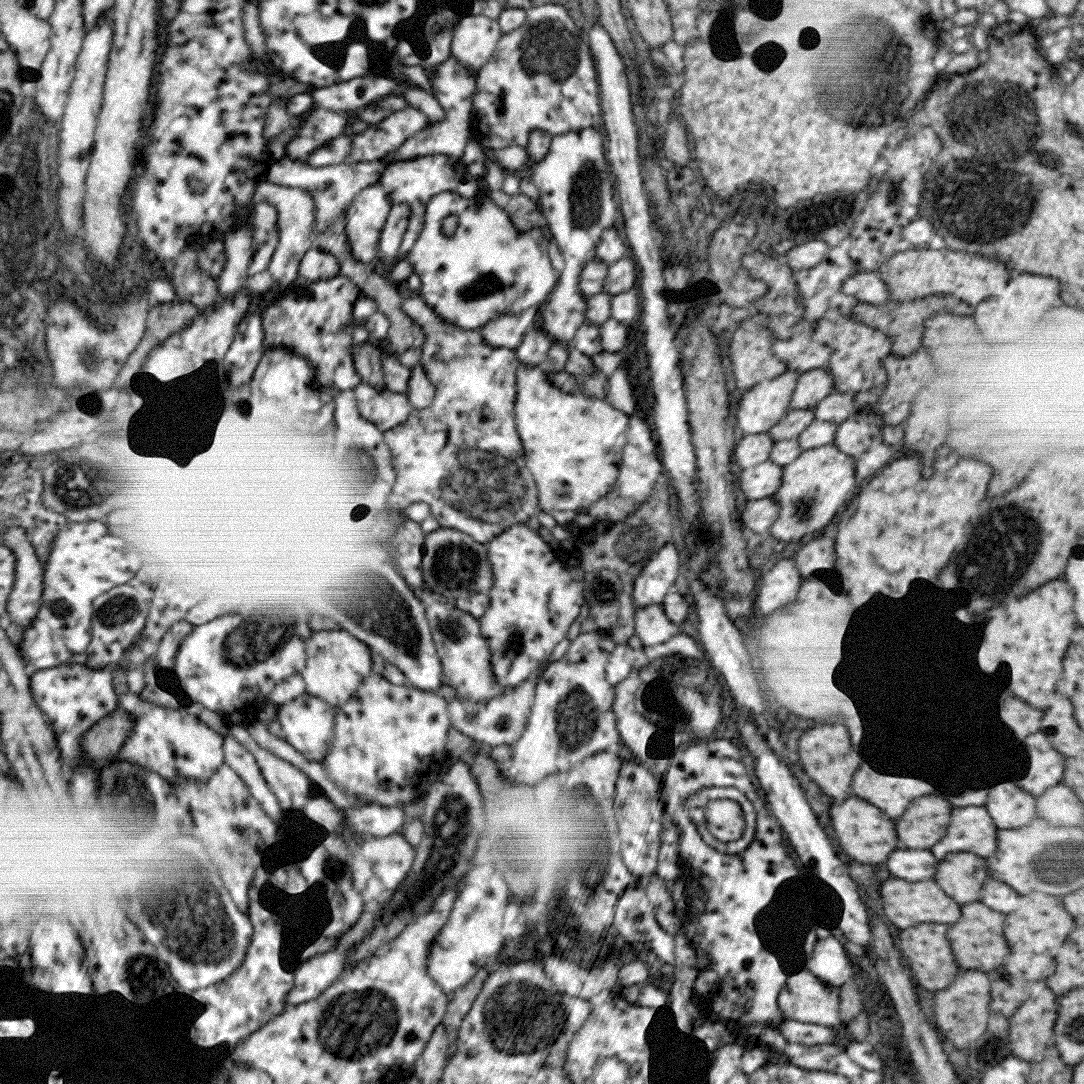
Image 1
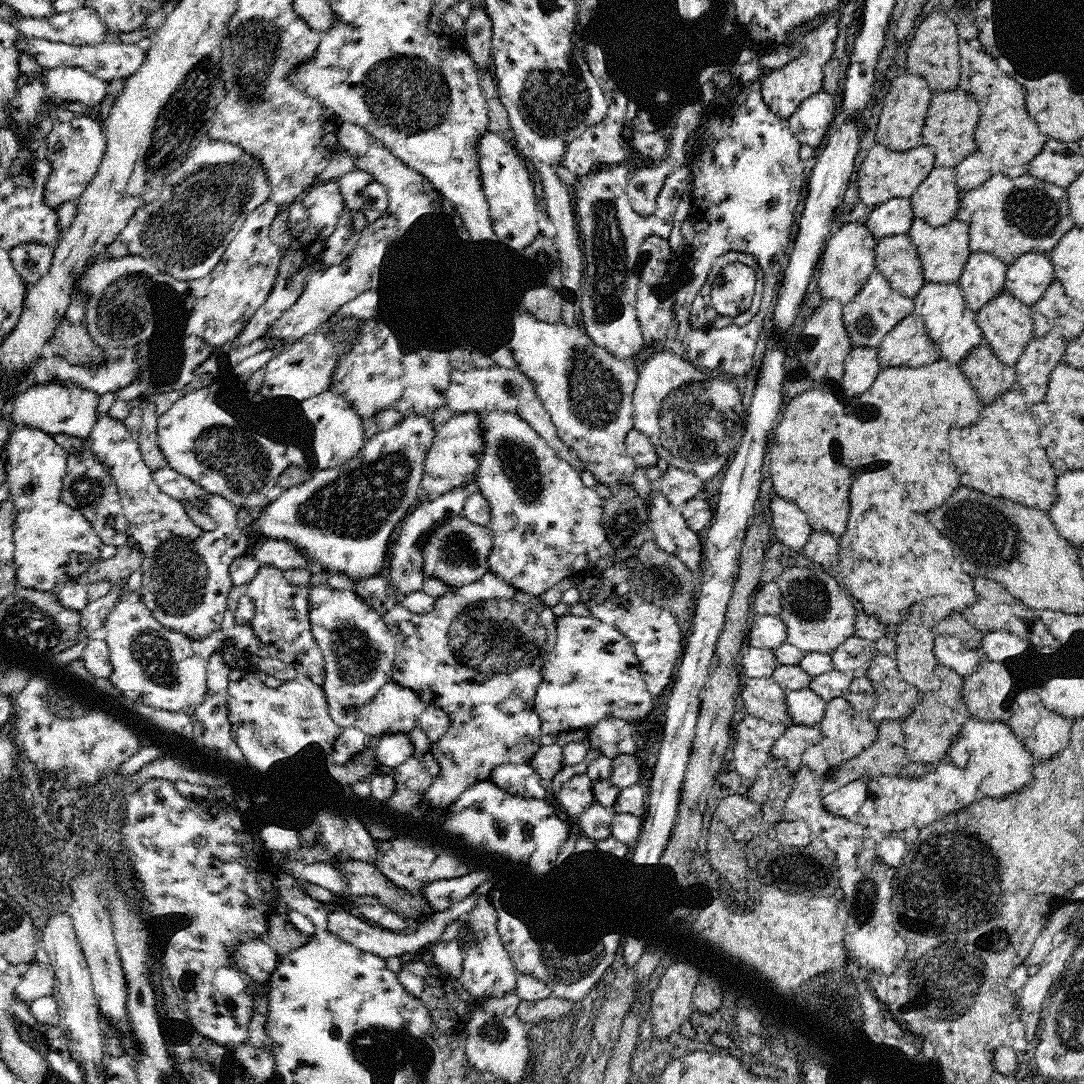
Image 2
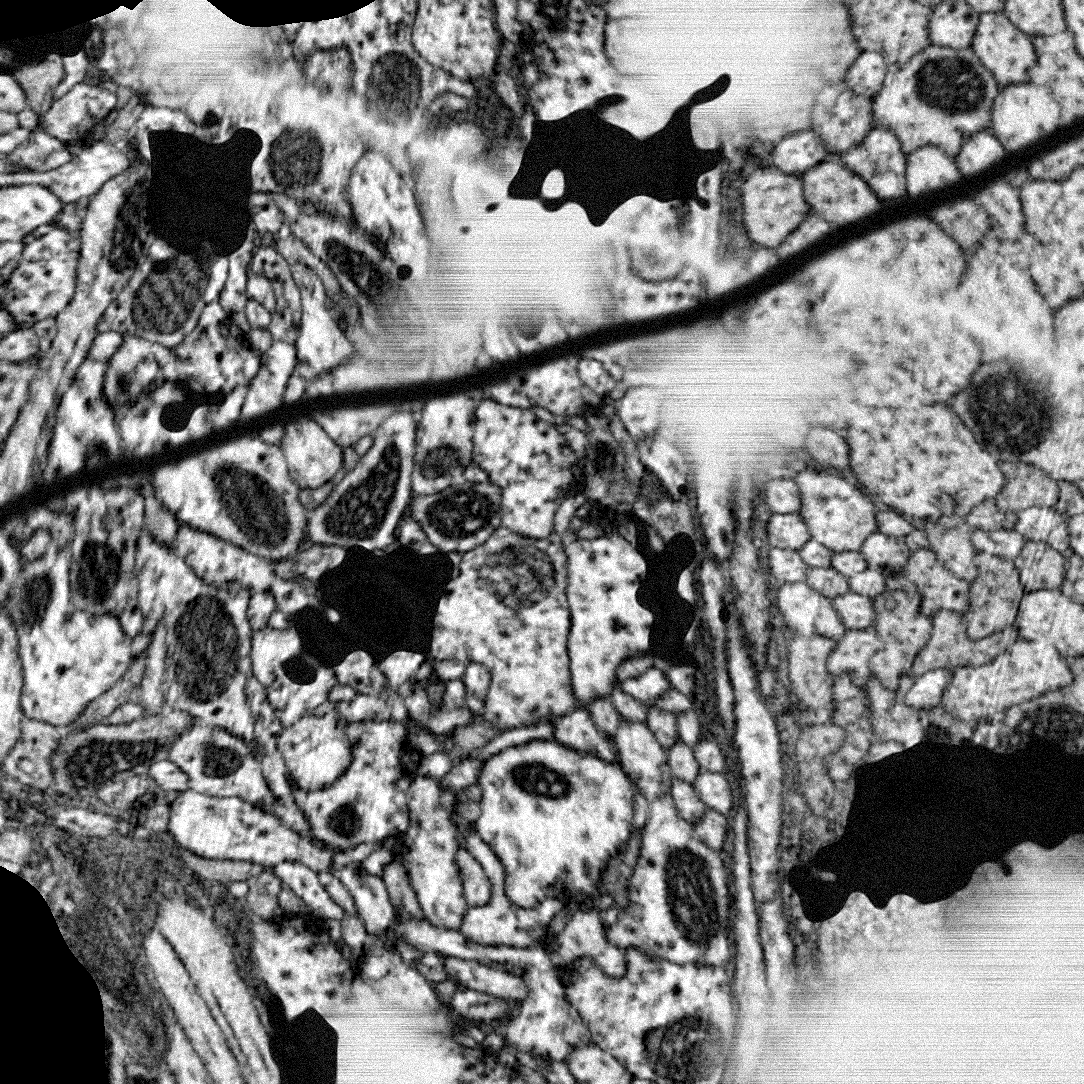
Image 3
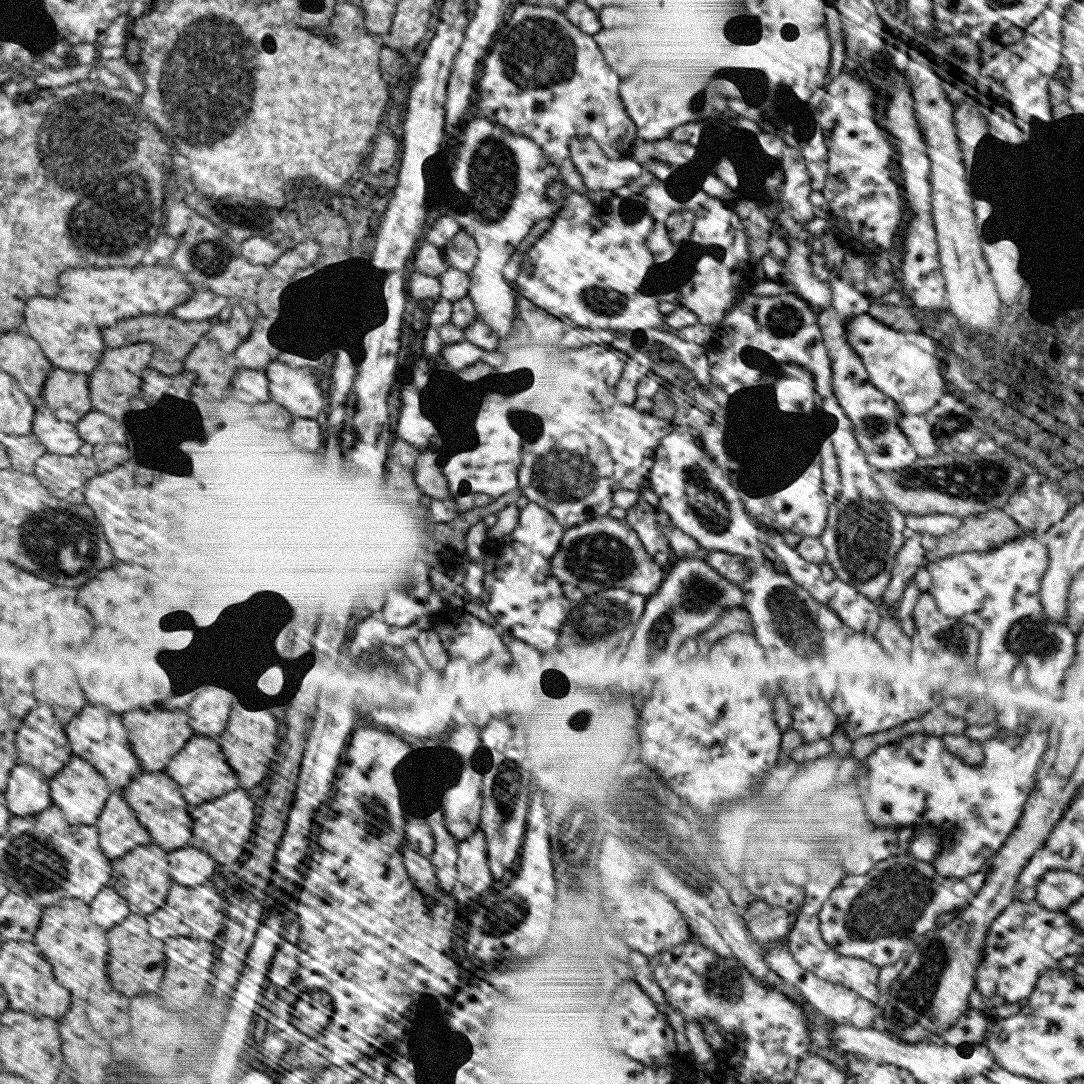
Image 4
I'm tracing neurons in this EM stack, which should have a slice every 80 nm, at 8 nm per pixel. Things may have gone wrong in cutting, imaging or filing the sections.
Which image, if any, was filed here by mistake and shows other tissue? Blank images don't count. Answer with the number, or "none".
none

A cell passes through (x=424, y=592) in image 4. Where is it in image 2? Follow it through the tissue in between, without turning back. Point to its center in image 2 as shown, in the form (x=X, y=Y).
(x=677, y=486)

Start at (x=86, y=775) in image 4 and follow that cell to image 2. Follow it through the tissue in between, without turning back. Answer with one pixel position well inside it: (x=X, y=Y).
(x=982, y=280)

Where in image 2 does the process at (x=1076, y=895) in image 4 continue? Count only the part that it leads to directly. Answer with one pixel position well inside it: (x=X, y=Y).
(x=32, y=259)

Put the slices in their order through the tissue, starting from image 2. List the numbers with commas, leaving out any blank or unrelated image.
2, 1, 3, 4

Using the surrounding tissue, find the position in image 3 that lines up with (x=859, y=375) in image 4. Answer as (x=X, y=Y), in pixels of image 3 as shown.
(x=255, y=802)

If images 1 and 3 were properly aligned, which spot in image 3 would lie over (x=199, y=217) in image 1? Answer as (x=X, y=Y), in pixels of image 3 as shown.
(x=285, y=940)

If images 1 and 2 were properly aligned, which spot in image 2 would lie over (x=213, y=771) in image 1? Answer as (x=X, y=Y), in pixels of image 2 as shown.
(x=209, y=331)

